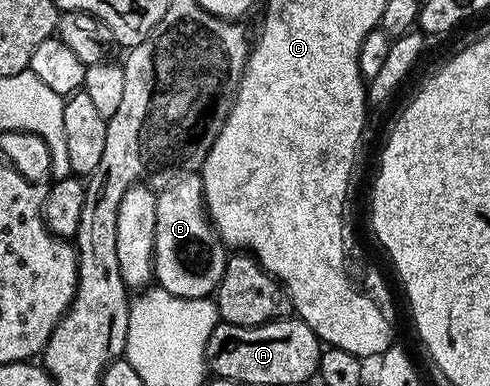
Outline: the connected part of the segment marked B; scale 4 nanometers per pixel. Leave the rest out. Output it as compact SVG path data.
M185 173L158 193L154 277L172 295L210 297L226 270L227 246L206 216L206 200L198 173Z

